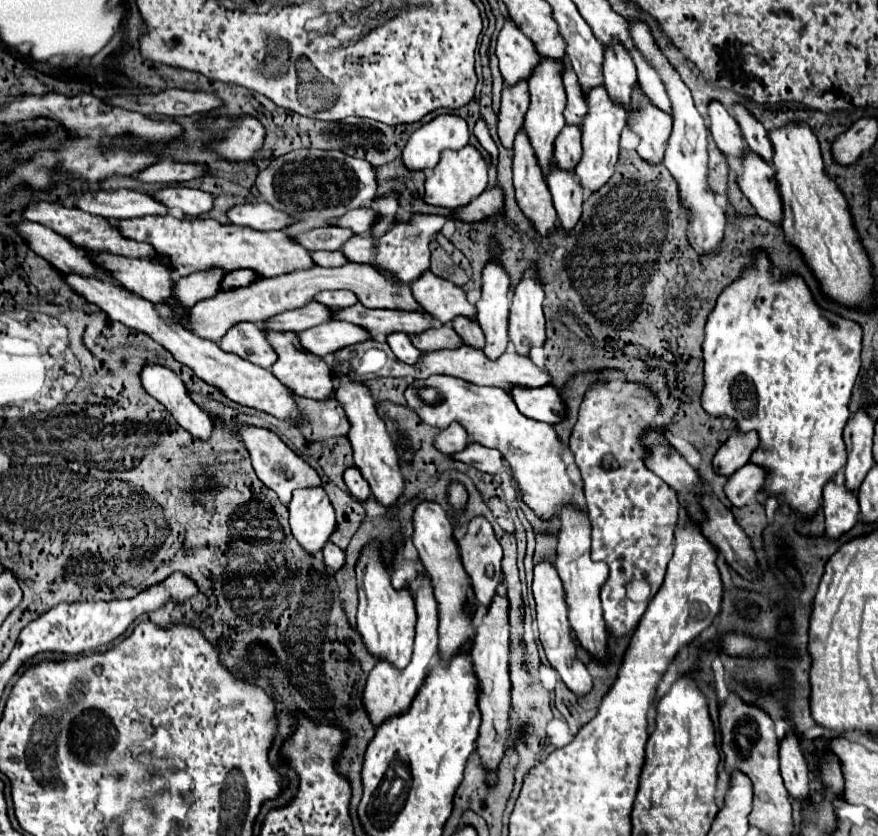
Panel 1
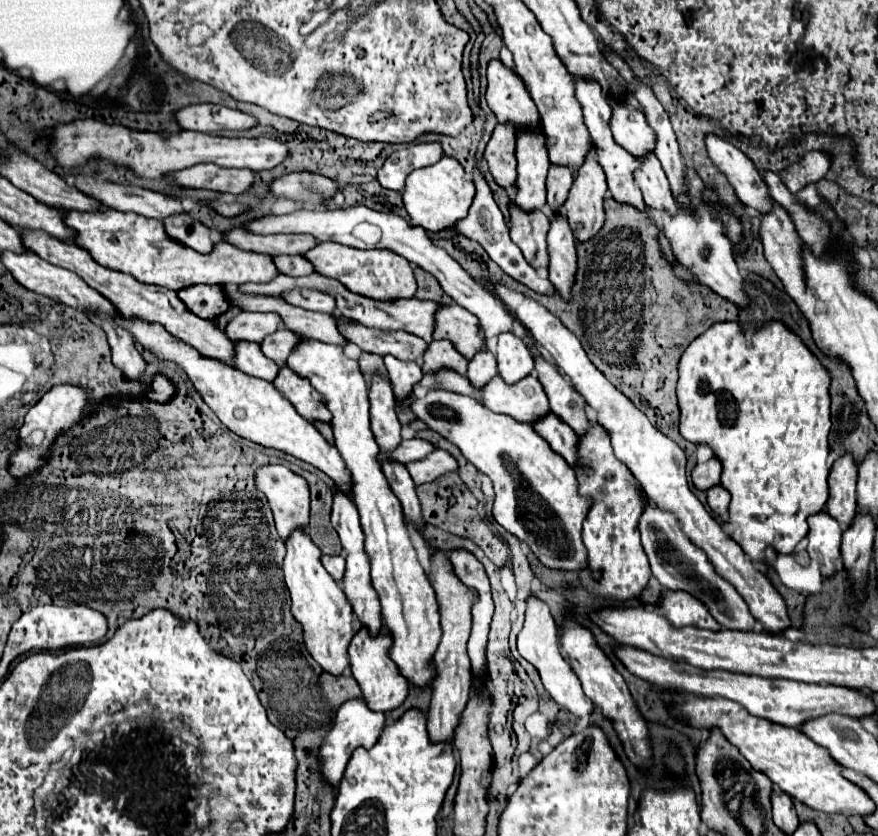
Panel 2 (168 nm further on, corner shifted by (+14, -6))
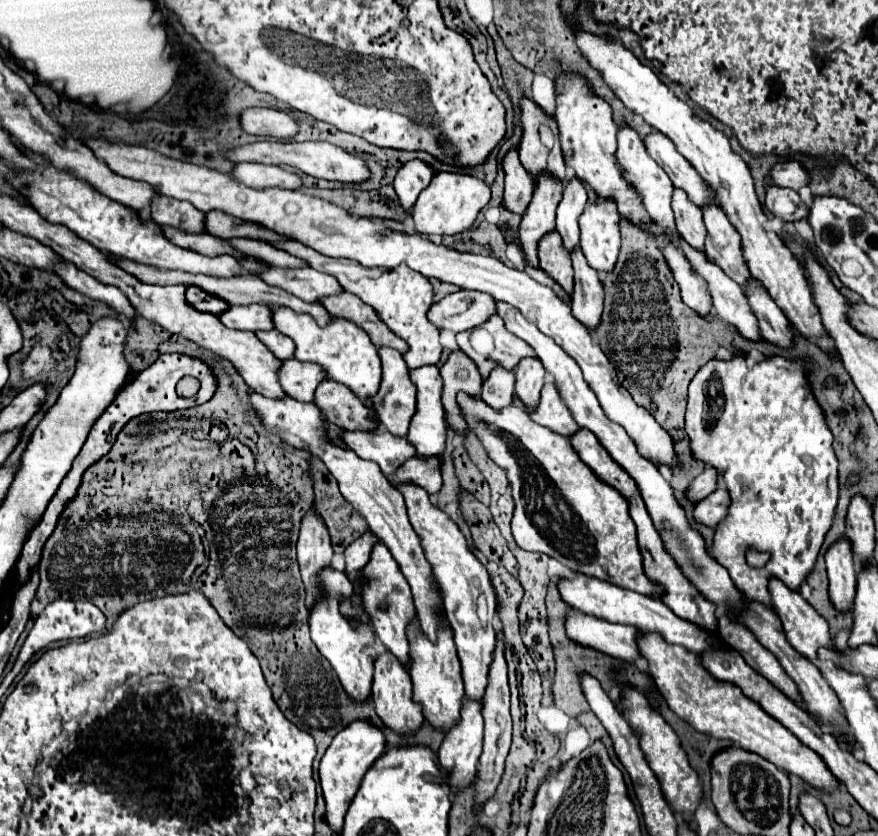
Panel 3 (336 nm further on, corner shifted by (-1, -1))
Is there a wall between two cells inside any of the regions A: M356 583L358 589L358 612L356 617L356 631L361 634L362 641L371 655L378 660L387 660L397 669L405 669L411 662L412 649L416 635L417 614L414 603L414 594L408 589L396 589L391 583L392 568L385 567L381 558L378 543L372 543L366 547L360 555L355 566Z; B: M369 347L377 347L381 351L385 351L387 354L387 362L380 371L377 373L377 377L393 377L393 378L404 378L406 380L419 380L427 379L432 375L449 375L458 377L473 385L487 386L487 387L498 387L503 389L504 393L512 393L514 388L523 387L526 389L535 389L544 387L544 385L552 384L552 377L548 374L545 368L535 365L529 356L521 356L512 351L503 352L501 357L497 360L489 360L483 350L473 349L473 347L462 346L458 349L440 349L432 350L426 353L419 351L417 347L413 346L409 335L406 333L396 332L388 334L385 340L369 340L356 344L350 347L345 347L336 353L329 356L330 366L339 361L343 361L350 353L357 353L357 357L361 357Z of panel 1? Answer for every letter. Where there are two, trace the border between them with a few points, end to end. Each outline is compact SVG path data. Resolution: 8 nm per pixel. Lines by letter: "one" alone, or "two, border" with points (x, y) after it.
A: one
B: two, border (384, 340), (390, 350), (408, 364), (414, 364), (422, 353)

